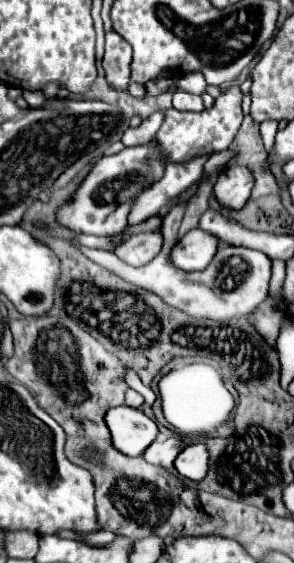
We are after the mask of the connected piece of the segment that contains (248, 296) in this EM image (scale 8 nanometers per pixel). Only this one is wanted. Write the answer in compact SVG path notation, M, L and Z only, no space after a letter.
M179 203L171 207L171 211L163 217L163 251L145 267L129 267L119 262L119 258L114 252L107 252L97 249L91 249L80 244L79 250L92 261L102 265L108 270L114 272L125 281L143 287L157 297L161 297L167 305L187 313L189 317L197 319L215 319L215 321L225 321L233 317L245 317L253 313L265 299L267 299L267 289L269 289L269 277L271 277L271 259L255 249L247 247L233 247L233 245L223 245L219 247L219 253L215 253L213 263L205 271L179 271L167 261L167 253L171 247L176 245L178 240L179 223L183 219L183 213L187 209L187 203Z

